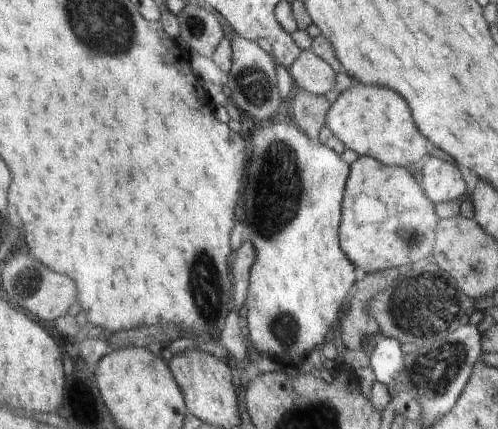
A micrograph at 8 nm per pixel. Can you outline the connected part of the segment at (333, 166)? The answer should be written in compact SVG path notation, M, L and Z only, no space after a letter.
M283 120L256 126L250 136L254 152L244 204L249 238L256 249L256 262L249 272L246 300L249 337L263 358L273 361L275 358L300 358L318 344L324 345L324 340L327 340L324 336L330 332L330 324L338 320L346 294L356 278L353 263L338 244L344 184L350 165L329 146L314 143L298 126Z

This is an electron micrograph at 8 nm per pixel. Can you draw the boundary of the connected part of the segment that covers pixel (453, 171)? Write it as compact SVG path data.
M430 156L421 169L426 194L435 203L460 200L460 196L466 192L466 184L460 176L460 170L452 162L444 162Z

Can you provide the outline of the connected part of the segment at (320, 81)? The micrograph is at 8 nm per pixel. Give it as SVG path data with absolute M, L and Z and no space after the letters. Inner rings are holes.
M311 49L301 51L300 56L288 68L289 74L300 89L324 97L336 83L336 72Z

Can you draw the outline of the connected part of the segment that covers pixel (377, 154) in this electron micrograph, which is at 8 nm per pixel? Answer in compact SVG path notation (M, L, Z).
M354 82L354 86L348 92L339 94L337 100L330 105L325 121L325 126L334 134L337 142L342 142L346 148L354 150L360 157L372 157L386 165L408 167L410 164L416 165L426 154L426 138L414 126L408 104L398 92L388 90L388 88L364 86L360 82Z

